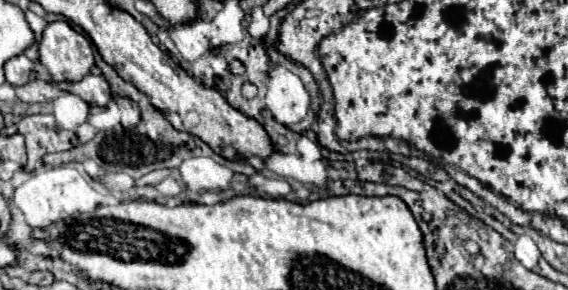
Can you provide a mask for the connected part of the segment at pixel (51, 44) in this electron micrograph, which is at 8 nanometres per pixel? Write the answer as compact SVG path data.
M56 20L40 36L40 64L56 84L76 82L94 66L94 50L84 34L76 32L66 20Z

